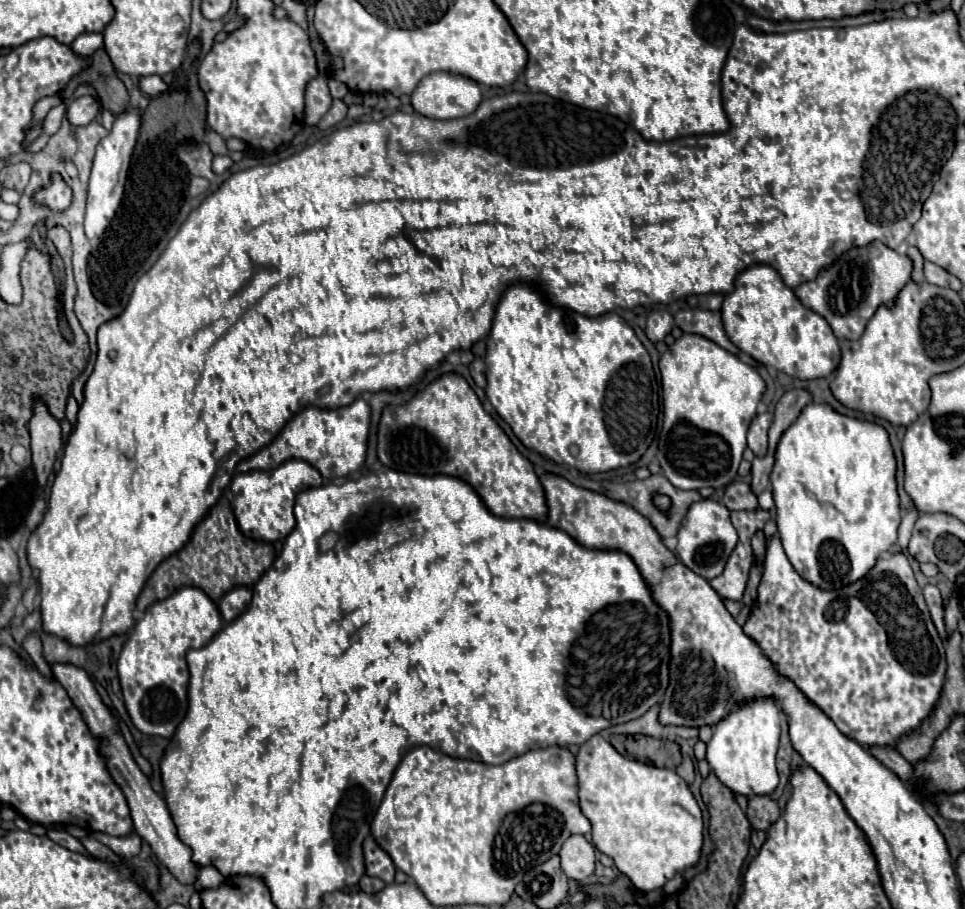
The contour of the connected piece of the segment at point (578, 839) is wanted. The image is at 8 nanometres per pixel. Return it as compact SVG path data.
M569 836L559 852L561 868L571 880L585 880L595 870L595 850L585 836Z

